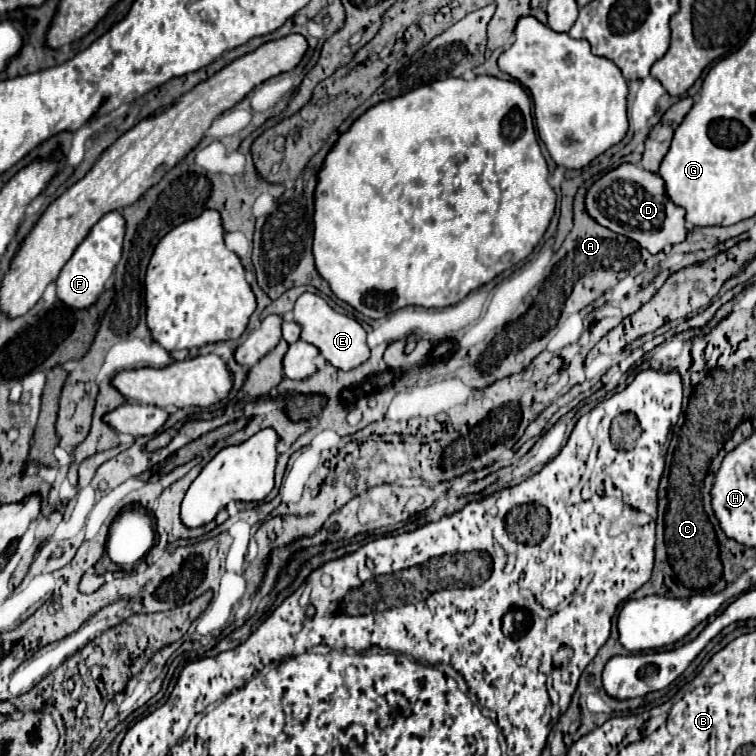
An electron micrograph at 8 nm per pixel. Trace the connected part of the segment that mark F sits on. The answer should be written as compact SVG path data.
M111 211L111 213L103 215L101 221L85 237L85 241L75 249L73 257L67 261L67 265L61 269L61 273L57 277L57 297L65 305L69 305L73 309L87 309L97 301L107 279L111 277L111 273L115 271L115 265L121 259L123 237L125 237L123 215L119 211Z

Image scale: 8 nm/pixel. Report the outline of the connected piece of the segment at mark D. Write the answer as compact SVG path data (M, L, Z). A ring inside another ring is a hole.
M623 163L621 167L603 175L587 193L585 205L589 215L603 227L637 241L651 255L663 251L667 245L685 241L685 211L671 203L665 183L657 173L645 171L641 165Z

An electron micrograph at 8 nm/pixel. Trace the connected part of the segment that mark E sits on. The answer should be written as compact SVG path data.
M303 293L293 309L293 321L301 327L301 339L315 345L321 351L321 357L333 367L349 371L369 359L369 347L365 343L365 329L351 317L333 311L319 295Z

